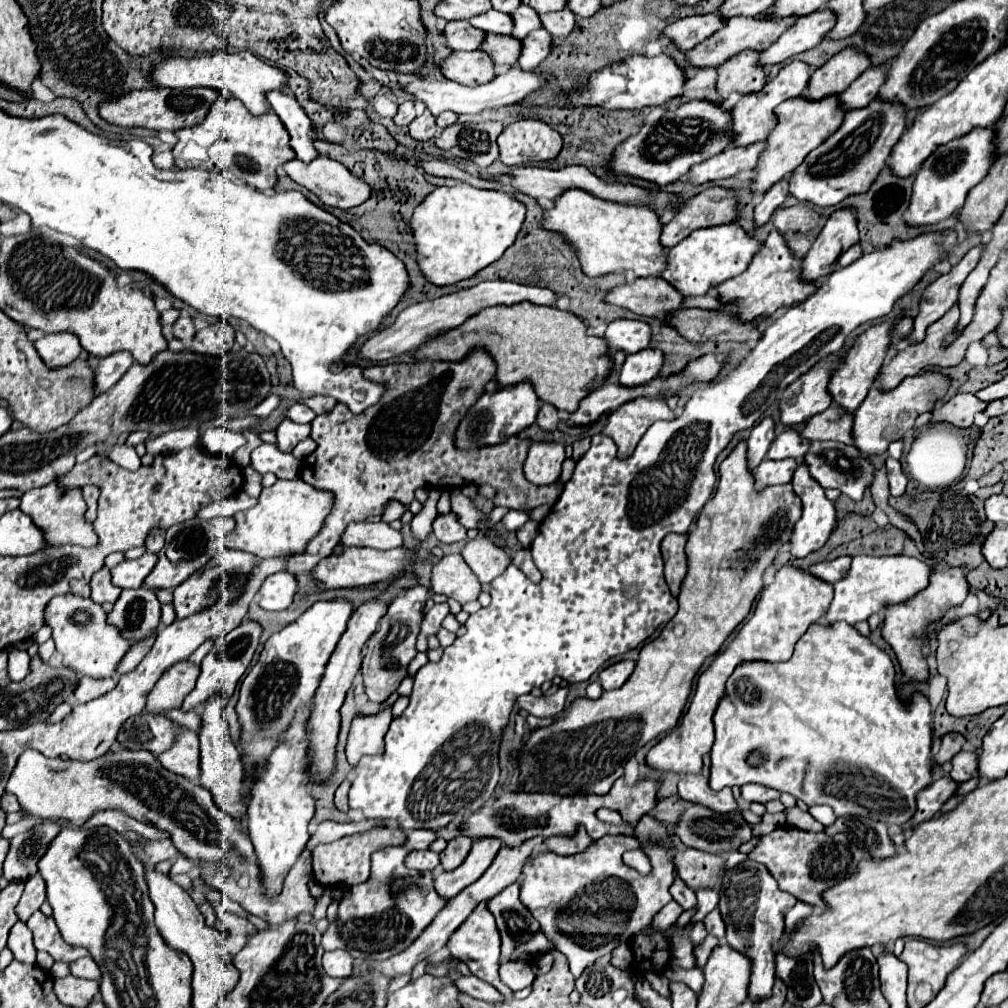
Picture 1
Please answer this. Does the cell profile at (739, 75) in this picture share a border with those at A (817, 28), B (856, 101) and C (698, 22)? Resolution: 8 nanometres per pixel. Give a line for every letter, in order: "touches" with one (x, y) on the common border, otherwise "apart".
A: touches (758, 64)
B: apart
C: apart

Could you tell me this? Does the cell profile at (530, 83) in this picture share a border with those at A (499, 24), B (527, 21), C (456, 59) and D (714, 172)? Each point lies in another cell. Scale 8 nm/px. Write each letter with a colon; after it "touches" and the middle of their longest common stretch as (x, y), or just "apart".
A: apart
B: apart
C: touches (472, 85)
D: apart

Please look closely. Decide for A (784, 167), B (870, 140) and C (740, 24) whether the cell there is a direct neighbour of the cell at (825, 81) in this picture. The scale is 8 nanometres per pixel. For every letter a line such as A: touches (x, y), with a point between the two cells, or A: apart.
A: touches (818, 99)
B: apart
C: apart

